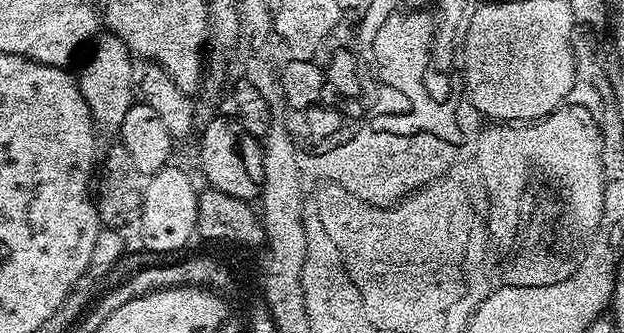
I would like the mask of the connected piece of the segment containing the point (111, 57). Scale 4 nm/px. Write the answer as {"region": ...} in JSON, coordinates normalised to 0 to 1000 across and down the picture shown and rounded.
{"region":[[[179,96],[157,99],[149,144],[149,165],[138,180],[130,222],[122,225],[123,261],[133,276],[133,300],[139,300],[151,381],[163,405],[186,405],[192,393],[197,357],[204,351],[204,324],[210,324],[216,303],[215,177],[200,123]]]}

